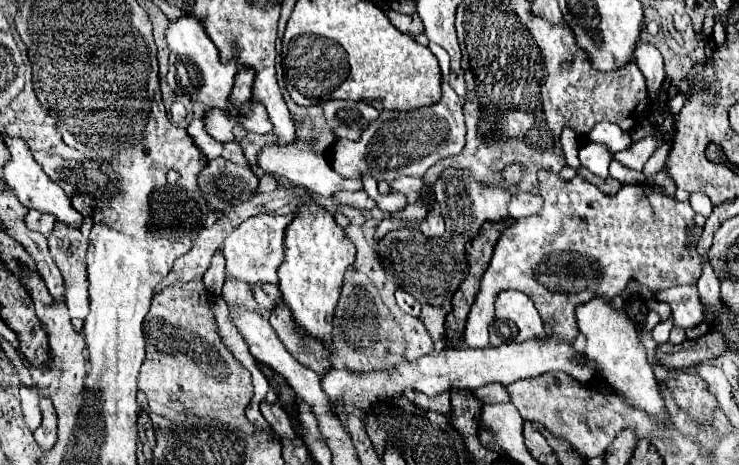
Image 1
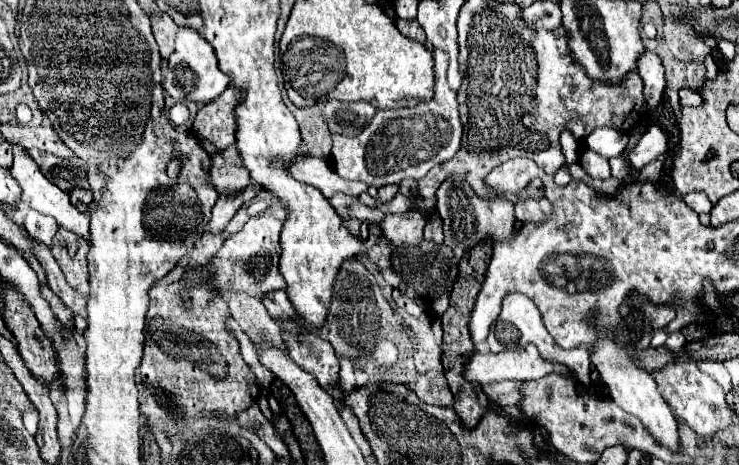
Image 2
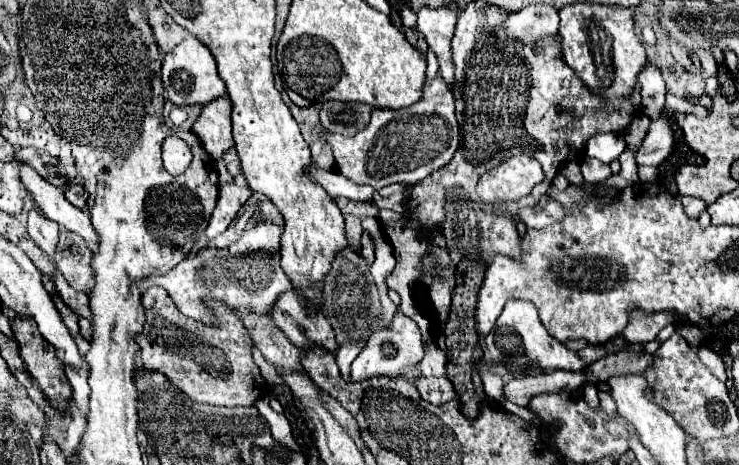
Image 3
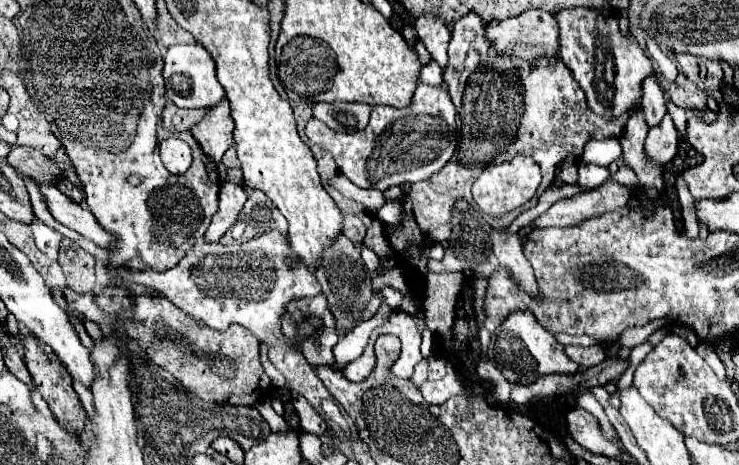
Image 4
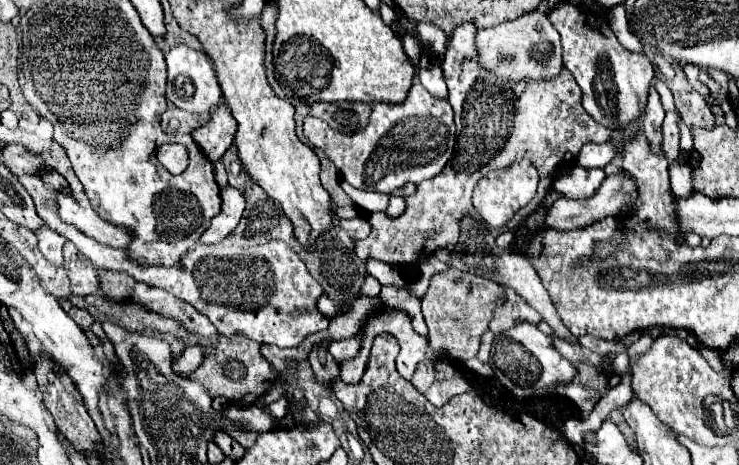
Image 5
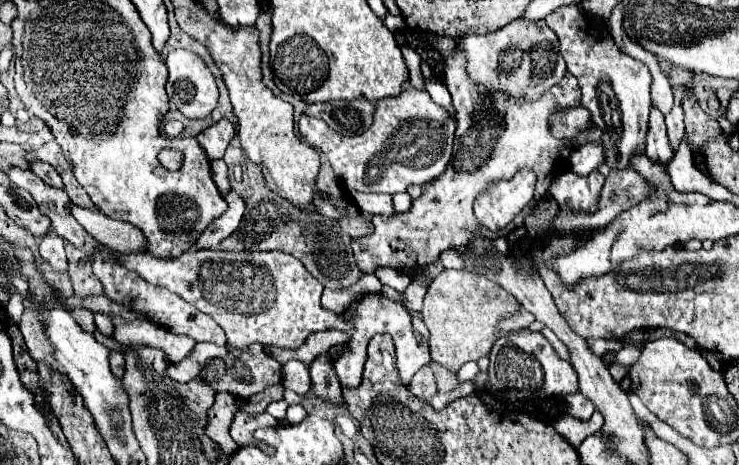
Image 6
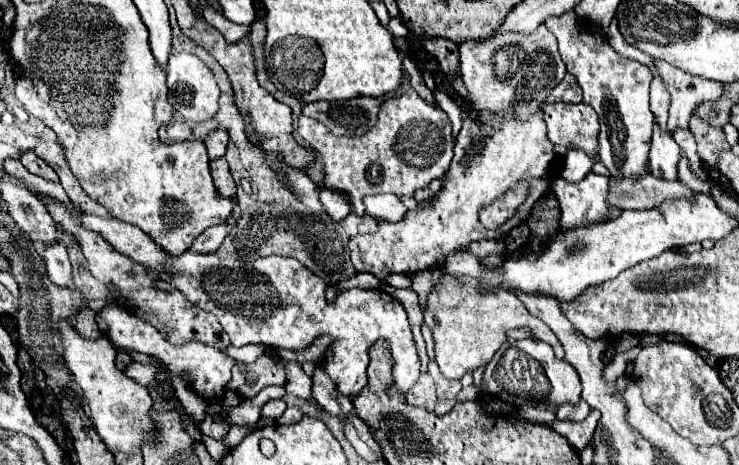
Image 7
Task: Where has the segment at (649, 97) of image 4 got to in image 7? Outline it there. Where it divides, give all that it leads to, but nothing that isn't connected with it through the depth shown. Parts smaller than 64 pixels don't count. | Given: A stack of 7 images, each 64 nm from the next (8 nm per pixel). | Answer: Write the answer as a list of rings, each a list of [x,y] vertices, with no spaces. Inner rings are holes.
[[[654,126],[652,148],[650,148],[650,174],[664,180],[678,180],[680,146],[674,142],[670,132],[658,130]]]

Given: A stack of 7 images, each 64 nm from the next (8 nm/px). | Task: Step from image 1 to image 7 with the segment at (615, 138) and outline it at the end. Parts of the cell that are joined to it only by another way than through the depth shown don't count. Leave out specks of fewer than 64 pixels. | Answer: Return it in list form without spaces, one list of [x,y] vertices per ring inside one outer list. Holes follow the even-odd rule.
[[[568,152],[564,158],[564,170],[560,172],[562,180],[568,182],[580,182],[592,168],[596,158],[588,156],[586,152]]]

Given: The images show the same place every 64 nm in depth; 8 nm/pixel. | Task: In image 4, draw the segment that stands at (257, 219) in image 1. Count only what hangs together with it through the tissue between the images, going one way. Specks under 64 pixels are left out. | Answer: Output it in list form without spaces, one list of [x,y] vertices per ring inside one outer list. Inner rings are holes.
[[[266,232],[246,244],[194,244],[168,272],[128,272],[128,268],[110,268],[110,274],[162,292],[174,306],[214,330],[240,324],[260,342],[290,344],[290,338],[282,332],[286,306],[296,298],[320,294],[320,284],[314,274],[308,272],[304,264],[288,264],[290,256],[292,248],[288,248],[286,236]]]

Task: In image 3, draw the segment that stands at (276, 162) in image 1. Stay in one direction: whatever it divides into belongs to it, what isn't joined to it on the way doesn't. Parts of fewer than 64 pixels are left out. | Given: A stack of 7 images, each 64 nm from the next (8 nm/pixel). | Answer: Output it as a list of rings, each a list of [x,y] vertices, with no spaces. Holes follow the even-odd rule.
[[[312,164],[310,168],[312,172],[312,180],[318,182],[332,198],[336,196],[344,196],[344,198],[350,198],[350,200],[358,200],[358,202],[374,202],[374,188],[372,186],[358,186],[354,184],[352,180],[348,180],[346,176],[338,174],[338,172],[326,172],[326,170],[320,170]]]

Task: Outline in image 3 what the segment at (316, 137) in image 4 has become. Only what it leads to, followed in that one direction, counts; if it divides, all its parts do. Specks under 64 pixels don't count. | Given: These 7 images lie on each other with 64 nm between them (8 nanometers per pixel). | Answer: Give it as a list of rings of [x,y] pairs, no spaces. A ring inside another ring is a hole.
[[[436,78],[424,86],[420,102],[410,108],[374,108],[370,124],[352,138],[332,134],[322,126],[316,126],[312,134],[332,146],[340,174],[380,190],[390,184],[416,184],[448,164],[458,148],[460,130],[454,116],[454,96],[448,84]]]

